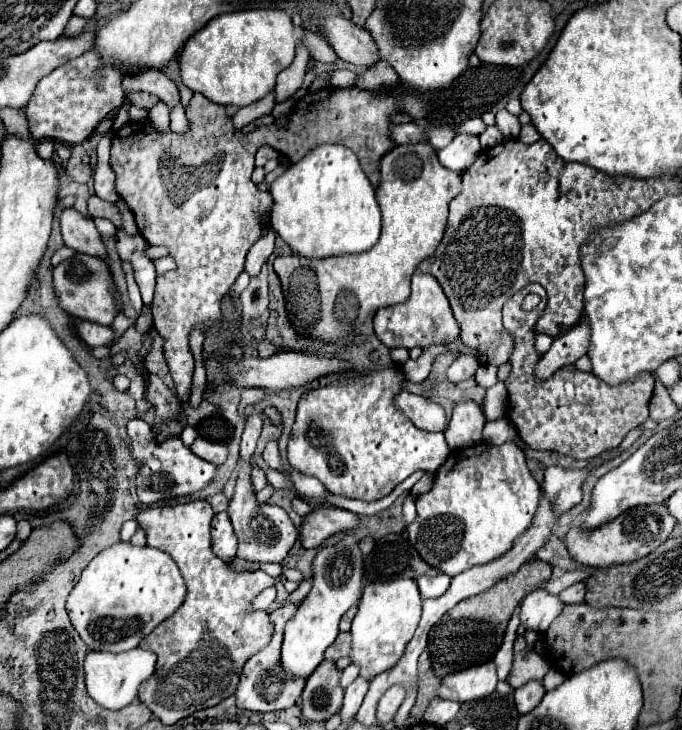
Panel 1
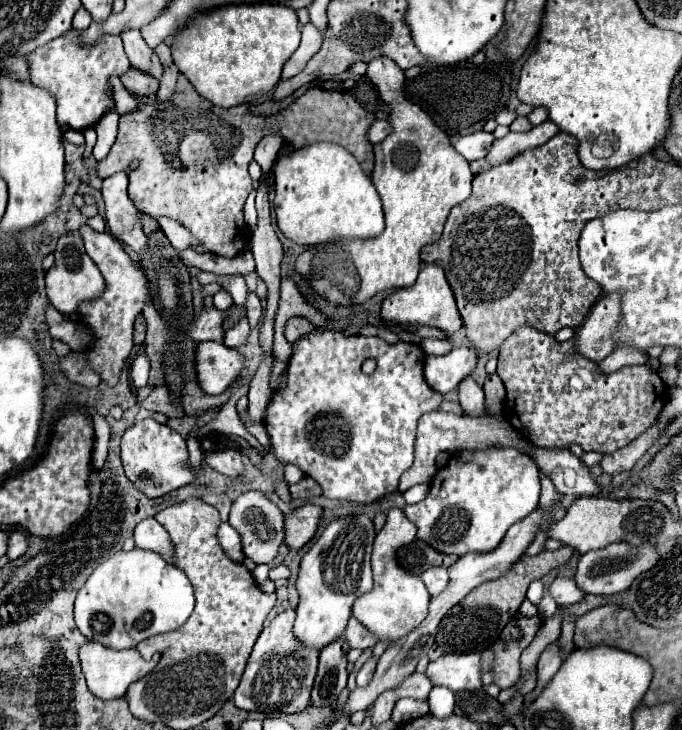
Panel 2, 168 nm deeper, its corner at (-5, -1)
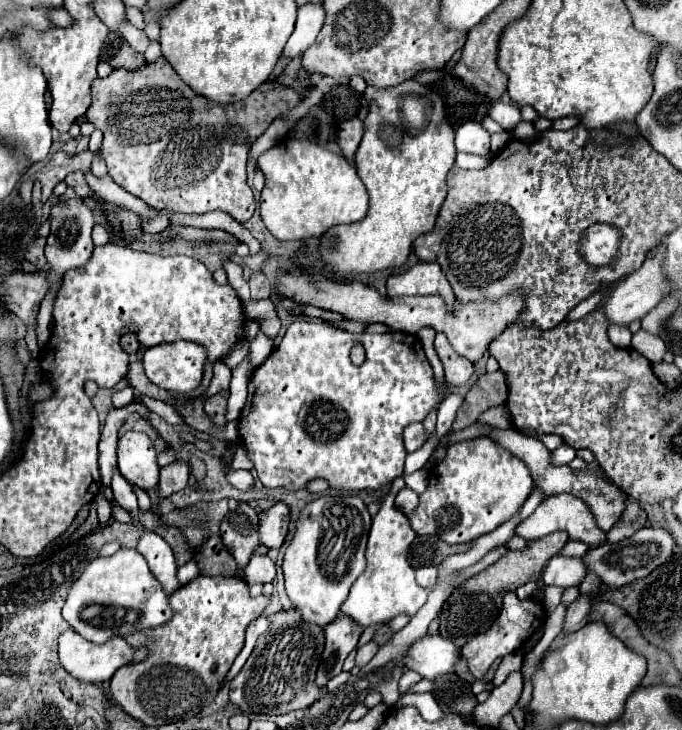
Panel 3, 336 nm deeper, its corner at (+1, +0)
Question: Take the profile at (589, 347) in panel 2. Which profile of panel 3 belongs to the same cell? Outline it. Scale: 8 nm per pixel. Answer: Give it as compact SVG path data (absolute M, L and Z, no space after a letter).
M654 249L648 253L646 261L638 271L620 279L620 283L612 287L604 301L604 313L608 315L610 323L628 325L634 319L642 319L650 309L654 309L662 301L662 291L666 291L666 279L662 279L662 251Z

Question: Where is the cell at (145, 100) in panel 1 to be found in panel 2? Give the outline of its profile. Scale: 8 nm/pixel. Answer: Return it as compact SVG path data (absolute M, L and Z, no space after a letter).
M130 68L120 80L122 80L124 88L134 96L154 96L158 92L158 80L152 78L150 74L138 72L134 68Z

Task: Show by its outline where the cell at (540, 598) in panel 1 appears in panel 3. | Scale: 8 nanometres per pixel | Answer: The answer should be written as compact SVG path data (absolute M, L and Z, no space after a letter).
M554 555L546 569L544 569L544 583L546 585L558 585L558 587L572 587L580 585L586 575L586 567L580 557L566 557L566 555Z

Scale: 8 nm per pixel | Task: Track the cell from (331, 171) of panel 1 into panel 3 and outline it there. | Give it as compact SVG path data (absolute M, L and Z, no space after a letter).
M284 139L258 157L258 169L266 177L260 195L260 217L280 241L318 237L334 225L366 217L368 193L356 169L342 155L334 155L314 141Z

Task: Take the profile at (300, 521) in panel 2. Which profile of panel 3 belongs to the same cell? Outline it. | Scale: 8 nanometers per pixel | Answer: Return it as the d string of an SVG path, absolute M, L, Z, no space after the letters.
M274 503L268 511L260 515L260 543L268 549L280 549L288 533L288 521L288 507L284 503Z

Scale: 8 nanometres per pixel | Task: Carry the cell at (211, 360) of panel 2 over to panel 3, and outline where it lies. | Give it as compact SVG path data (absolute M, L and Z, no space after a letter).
M188 341L150 347L142 357L146 377L154 385L176 393L188 393L200 385L204 363L206 351Z

